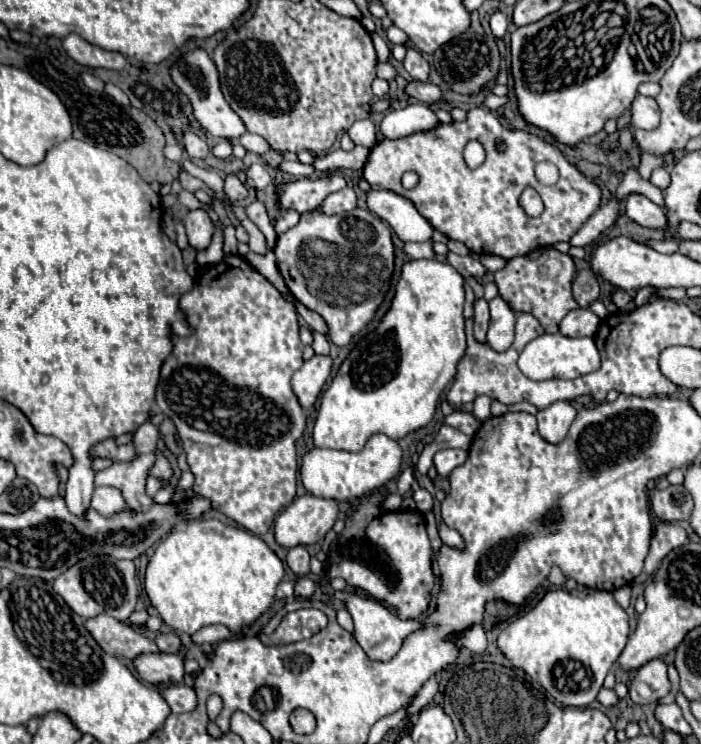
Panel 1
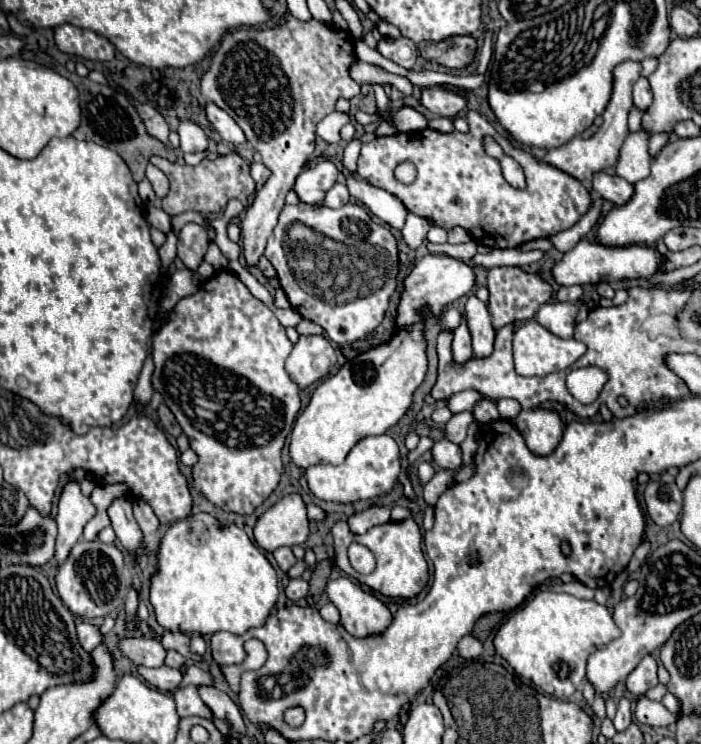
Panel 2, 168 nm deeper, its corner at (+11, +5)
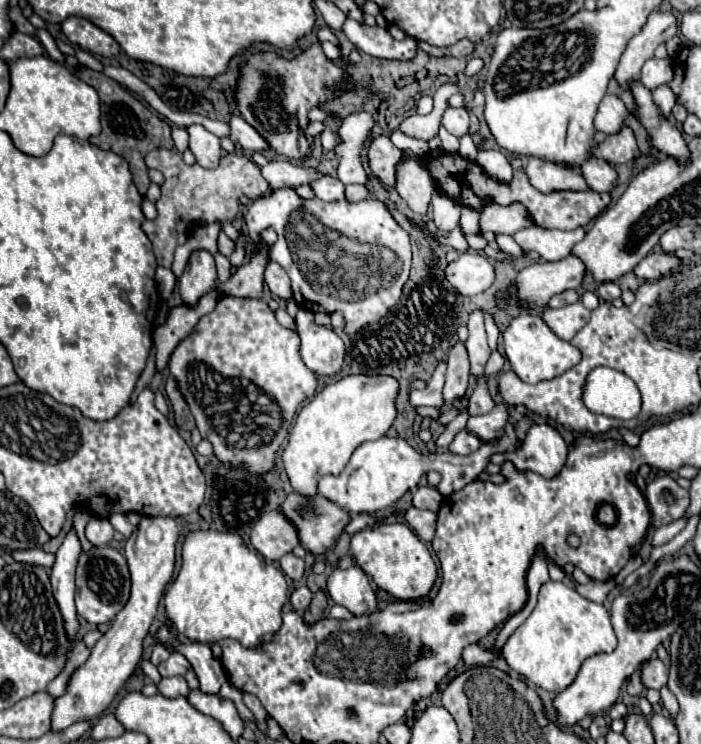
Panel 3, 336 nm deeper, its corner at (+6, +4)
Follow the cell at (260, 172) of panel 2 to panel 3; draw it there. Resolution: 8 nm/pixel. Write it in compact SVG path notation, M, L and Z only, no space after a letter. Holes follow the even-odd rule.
M288 159L270 161L266 167L262 167L262 175L270 183L272 189L300 187L304 183L310 185L318 181L320 177L324 177L324 173L318 167L306 167L302 163L294 163Z

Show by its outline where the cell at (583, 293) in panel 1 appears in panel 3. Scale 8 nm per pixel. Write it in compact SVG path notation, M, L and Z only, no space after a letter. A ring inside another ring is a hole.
M562 291L562 293L554 295L554 297L548 301L548 307L552 307L552 309L556 309L556 307L564 307L564 305L574 303L574 301L578 301L578 299L580 299L580 297L578 297L576 291Z

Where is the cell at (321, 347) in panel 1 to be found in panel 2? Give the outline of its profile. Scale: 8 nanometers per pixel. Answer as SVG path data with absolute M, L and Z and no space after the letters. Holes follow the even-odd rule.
M301 320L297 326L297 332L301 334L301 336L311 336L311 334L323 334L323 328L321 326L317 326L317 324L313 324L311 320Z

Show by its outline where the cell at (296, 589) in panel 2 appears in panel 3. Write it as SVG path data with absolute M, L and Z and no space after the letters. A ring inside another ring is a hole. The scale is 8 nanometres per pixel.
M298 587L298 589L292 593L290 601L292 601L292 607L294 607L296 611L306 611L306 609L310 607L310 601L312 601L312 591L310 591L308 587Z

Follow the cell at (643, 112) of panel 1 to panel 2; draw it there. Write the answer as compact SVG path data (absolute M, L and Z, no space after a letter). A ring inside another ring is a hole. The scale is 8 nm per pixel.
M639 78L633 86L633 102L635 102L635 108L637 110L647 110L649 104L653 102L653 96L651 96L651 90L649 90L649 82L647 78Z

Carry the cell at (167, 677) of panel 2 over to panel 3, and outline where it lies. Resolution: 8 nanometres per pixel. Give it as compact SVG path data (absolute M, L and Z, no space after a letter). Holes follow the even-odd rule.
M164 677L158 685L158 691L164 697L174 699L174 697L186 697L190 693L190 687L188 687L184 677Z

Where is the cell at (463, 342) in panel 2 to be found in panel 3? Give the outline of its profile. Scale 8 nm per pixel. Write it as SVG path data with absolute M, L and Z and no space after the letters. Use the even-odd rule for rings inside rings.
M456 343L448 353L448 369L446 369L446 385L444 385L444 403L440 407L440 413L446 413L452 409L456 399L462 399L468 387L470 377L470 363L466 357L464 343Z

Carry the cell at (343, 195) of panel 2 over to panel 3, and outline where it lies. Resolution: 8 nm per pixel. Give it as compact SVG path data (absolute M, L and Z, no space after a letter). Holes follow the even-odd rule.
M348 185L346 199L348 201L362 201L368 197L368 185Z

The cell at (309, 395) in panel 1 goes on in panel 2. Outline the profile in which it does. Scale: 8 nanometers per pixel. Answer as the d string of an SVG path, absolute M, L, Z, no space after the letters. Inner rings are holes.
M299 336L299 342L293 346L293 352L285 362L285 370L299 390L305 390L327 376L333 364L335 352L323 336Z

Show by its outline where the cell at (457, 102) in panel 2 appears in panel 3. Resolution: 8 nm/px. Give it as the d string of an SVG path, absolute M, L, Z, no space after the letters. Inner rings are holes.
M458 107L458 109L446 109L444 111L444 117L442 117L442 125L448 133L456 135L456 137L462 137L462 135L468 135L468 129L470 129L470 121L468 121L468 113L464 107Z

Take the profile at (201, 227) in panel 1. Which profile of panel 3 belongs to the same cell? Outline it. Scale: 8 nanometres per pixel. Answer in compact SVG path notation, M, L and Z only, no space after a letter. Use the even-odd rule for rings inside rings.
M208 251L192 253L184 275L180 277L180 297L188 307L196 307L198 299L218 287L214 257Z

